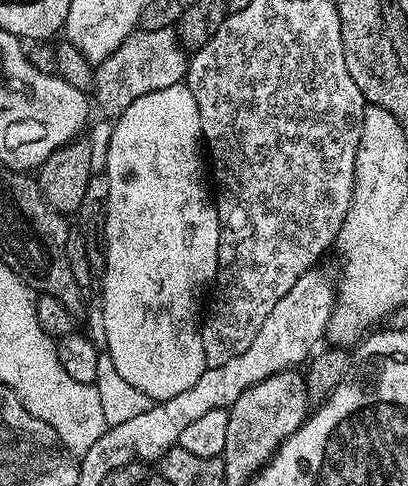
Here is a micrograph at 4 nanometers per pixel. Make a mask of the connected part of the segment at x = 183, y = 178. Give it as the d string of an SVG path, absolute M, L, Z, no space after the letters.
M186 84L164 87L164 91L152 91L148 95L140 95L128 111L124 111L113 122L114 130L108 143L108 159L104 174L108 179L108 199L106 207L105 251L107 257L106 273L100 280L102 286L102 329L106 332L105 352L110 353L125 382L143 392L151 402L167 401L172 395L180 395L180 391L188 391L200 375L207 369L204 343L200 332L200 309L198 304L207 296L212 282L218 276L218 244L222 225L218 222L218 207L208 184L208 173L202 170L202 157L198 154L198 145L203 144L202 128L200 127L200 111L196 107L196 99Z

